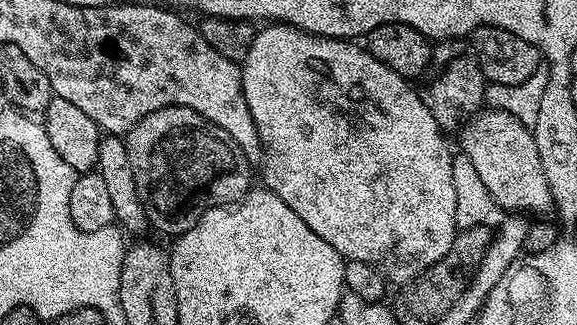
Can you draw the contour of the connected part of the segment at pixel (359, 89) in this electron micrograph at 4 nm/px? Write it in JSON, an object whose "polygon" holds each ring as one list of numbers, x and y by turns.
{"polygon":[[270,22,257,29,251,49,248,50,246,58,241,61,240,67,242,70,244,98,246,99,248,110,252,114,252,122,258,131,259,145,262,147,260,152,260,165,262,164,262,180,266,183,263,185,265,185,272,194,276,194,282,199,284,206,292,206,292,210,296,210,296,214,300,214,300,218,304,218,304,222,308,222,308,230,320,234,320,238,324,238,324,242,328,242,328,246,332,246,332,250,339,252,343,260,368,262,368,266,380,270,391,285,398,284,397,286,405,286,409,284,410,281,418,279,423,272,429,270,436,262,440,262,440,258,444,258,444,254,448,254,448,250,452,246,455,236,457,236,460,231,458,223,456,222,456,189,452,187,452,162,454,161,454,156,452,155,452,151,450,152,449,146,446,145,447,137,444,135,440,125,436,122,436,118,432,118,428,106,424,106,419,89,417,87,413,88,413,86,410,85,413,83,408,82,407,77,396,74,388,66,384,66,384,62,380,62,376,59,361,43,348,40,333,40,327,36,313,36,307,32,301,32,300,29,292,27,291,24,281,22]]}

